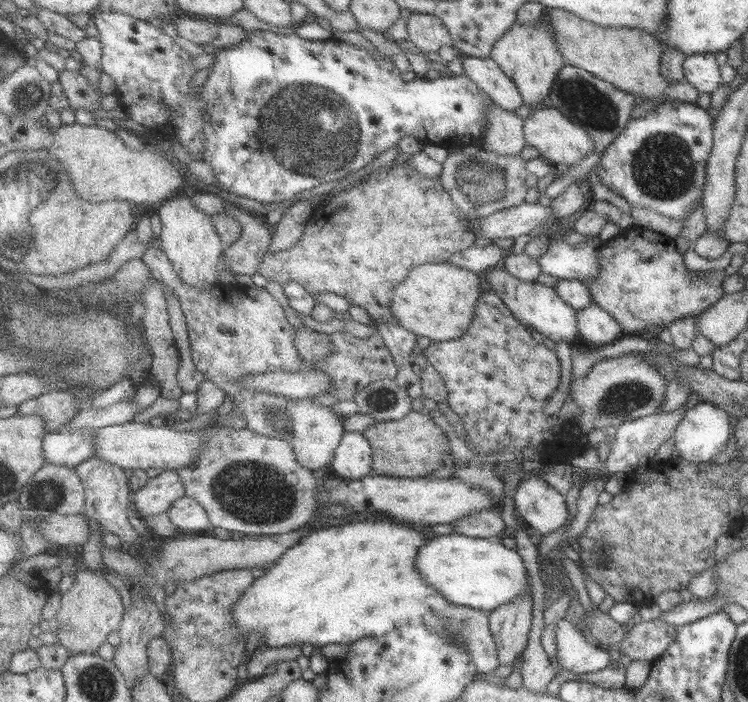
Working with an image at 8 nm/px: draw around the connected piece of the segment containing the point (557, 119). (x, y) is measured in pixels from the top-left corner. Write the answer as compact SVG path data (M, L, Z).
M538 107L532 109L523 120L521 133L527 146L537 149L541 158L556 166L565 167L575 164L581 160L588 152L594 150L592 142L581 126L576 126L569 122L556 108Z

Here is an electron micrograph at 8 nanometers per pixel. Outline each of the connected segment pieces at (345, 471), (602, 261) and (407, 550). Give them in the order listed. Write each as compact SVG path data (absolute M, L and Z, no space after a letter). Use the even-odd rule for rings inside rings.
M349 432L337 447L332 474L345 479L359 480L374 472L374 448L362 432Z
M629 225L604 241L598 248L598 266L598 275L582 282L590 294L591 303L607 312L617 322L619 329L629 334L641 329L652 331L653 327L661 327L687 315L696 316L724 295L721 290L721 282L725 277L723 270L688 270L683 264L682 254L675 251L673 239L645 227Z
M380 515L377 520L368 520L367 516L352 517L351 523L347 525L338 526L317 526L315 530L304 536L298 545L291 547L285 555L282 556L279 562L271 565L265 570L265 574L257 577L255 582L245 591L245 594L234 604L233 606L233 617L238 626L238 632L240 636L244 636L243 639L251 638L251 634L260 632L264 638L264 644L271 648L281 648L283 646L296 646L299 644L310 644L311 646L322 647L327 646L331 643L347 644L352 645L355 641L361 640L365 637L375 635L386 635L391 632L391 629L401 626L401 624L420 623L425 625L427 628L434 628L431 630L435 633L447 633L454 641L459 641L462 646L465 647L466 651L472 656L472 661L478 666L480 674L493 674L492 672L497 668L499 664L497 649L495 648L494 637L490 632L489 625L489 613L477 611L477 609L469 608L467 606L455 606L449 604L442 594L432 586L429 586L421 573L416 568L416 558L419 554L419 549L430 539L425 536L431 536L425 532L417 531L415 528L411 528L409 524L395 521L390 517ZM401 608L407 610L405 616L401 616Z

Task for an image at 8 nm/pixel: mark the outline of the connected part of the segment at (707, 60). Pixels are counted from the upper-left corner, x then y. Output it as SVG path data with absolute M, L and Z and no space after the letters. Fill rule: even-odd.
M701 53L686 56L682 62L684 79L699 93L711 94L722 84L719 65L714 53Z

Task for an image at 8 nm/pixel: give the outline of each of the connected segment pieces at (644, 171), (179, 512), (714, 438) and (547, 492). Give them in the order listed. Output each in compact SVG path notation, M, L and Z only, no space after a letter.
M667 97L663 103L656 105L651 111L645 113L643 117L630 118L627 121L623 132L614 140L611 140L611 142L602 150L600 161L597 165L599 166L599 170L596 171L595 174L603 186L607 186L607 188L612 190L617 196L624 198L628 205L644 206L651 210L655 210L655 212L658 212L661 216L665 216L665 218L677 221L681 220L684 216L687 217L692 212L692 208L695 208L698 205L698 202L700 202L700 198L702 198L705 184L704 176L706 171L706 160L712 147L712 122L713 116L704 108L698 107L694 103L682 102Z
M187 495L178 498L167 513L177 532L185 536L212 527L206 508Z
M702 401L689 408L683 414L682 419L676 424L672 432L674 442L673 456L680 457L687 463L705 463L712 460L720 460L721 452L725 451L729 440L732 418L725 410Z
M537 474L517 483L513 502L514 513L521 516L527 528L539 536L557 530L567 518L565 497Z

